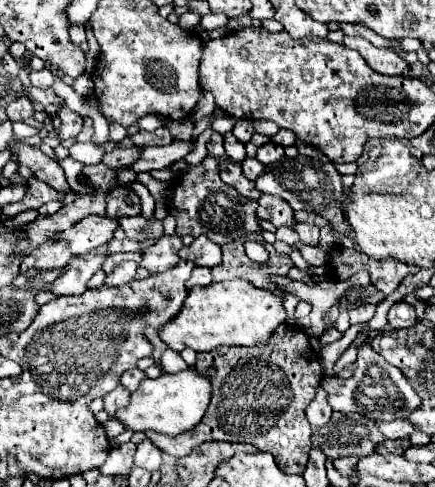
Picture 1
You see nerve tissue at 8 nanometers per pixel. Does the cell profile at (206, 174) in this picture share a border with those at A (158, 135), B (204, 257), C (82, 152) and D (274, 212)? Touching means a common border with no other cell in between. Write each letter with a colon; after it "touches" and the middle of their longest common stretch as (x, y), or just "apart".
A: apart
B: touches (209, 239)
C: apart
D: touches (256, 211)

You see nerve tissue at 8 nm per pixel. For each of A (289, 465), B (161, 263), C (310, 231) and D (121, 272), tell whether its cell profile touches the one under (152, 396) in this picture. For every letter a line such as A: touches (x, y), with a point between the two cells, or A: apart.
A: touches (203, 414)
B: apart
C: apart
D: apart

